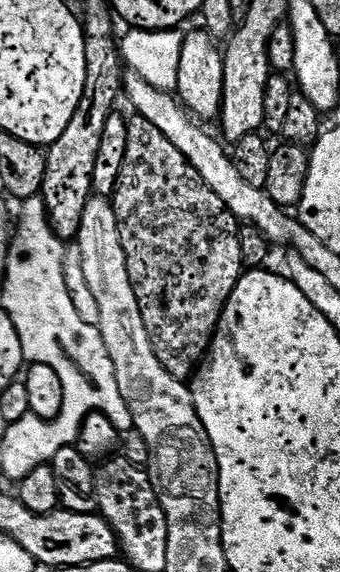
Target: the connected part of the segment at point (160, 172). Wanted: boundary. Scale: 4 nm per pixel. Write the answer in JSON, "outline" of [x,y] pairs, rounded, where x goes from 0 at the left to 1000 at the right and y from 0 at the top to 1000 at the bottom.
{"outline":[[[403,201],[385,203],[371,220],[376,222],[376,266],[365,269],[365,292],[353,292],[353,313],[341,320],[329,357],[341,369],[341,390],[353,397],[353,425],[365,425],[365,453],[376,453],[376,481],[400,509],[400,530],[412,530],[412,551],[424,551],[424,572],[435,572],[435,593],[459,614],[459,628],[471,628],[476,640],[512,659],[559,663],[568,661],[582,640],[594,636],[606,619],[618,615],[629,582],[641,575],[641,561],[653,554],[659,537],[694,495],[718,476],[700,409],[706,388],[682,376],[682,369],[671,369],[671,362],[659,362],[647,341],[635,341],[635,334],[624,334],[624,327],[612,327],[612,320],[588,313],[588,299],[576,299],[576,292],[565,292],[565,285],[553,285],[553,278],[541,278],[529,264],[518,264],[518,255],[482,236],[482,229],[471,229],[471,222],[435,215],[435,208]]]}

